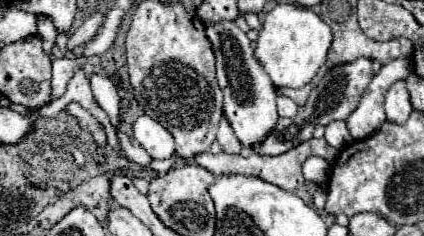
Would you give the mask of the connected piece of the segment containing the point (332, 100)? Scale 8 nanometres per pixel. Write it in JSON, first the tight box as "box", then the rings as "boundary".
{"box":[251,58,373,156],"boundary":[[[357,58],[353,62],[337,64],[337,66],[329,68],[327,74],[323,76],[323,80],[319,82],[319,86],[313,88],[307,104],[299,108],[299,114],[293,120],[279,118],[277,126],[273,128],[273,134],[269,134],[269,138],[265,138],[265,142],[257,142],[257,146],[251,146],[251,150],[257,154],[265,154],[265,156],[277,156],[277,154],[283,154],[283,152],[299,146],[301,142],[309,140],[315,124],[327,126],[333,120],[345,120],[359,106],[359,100],[371,78],[373,78],[373,68],[371,68],[369,58]]]}

